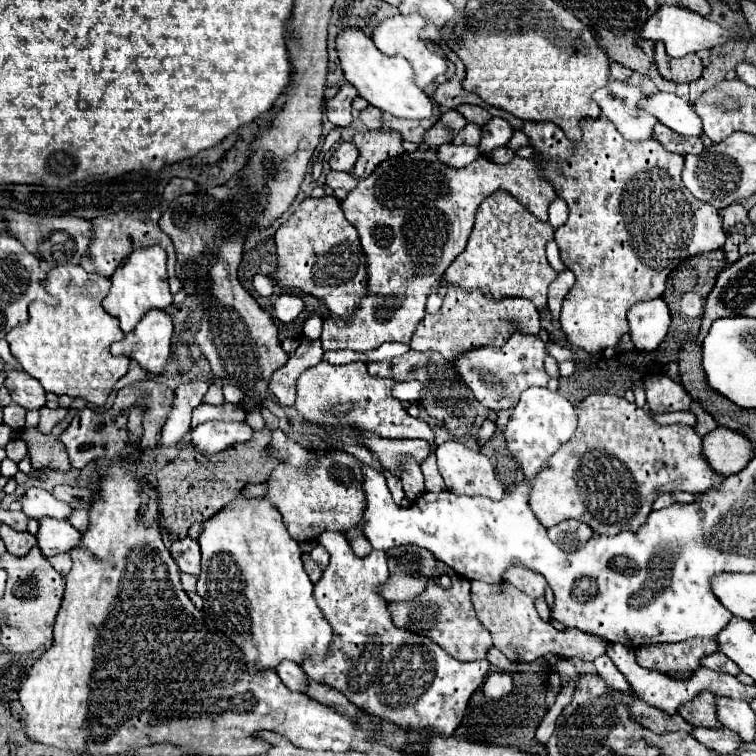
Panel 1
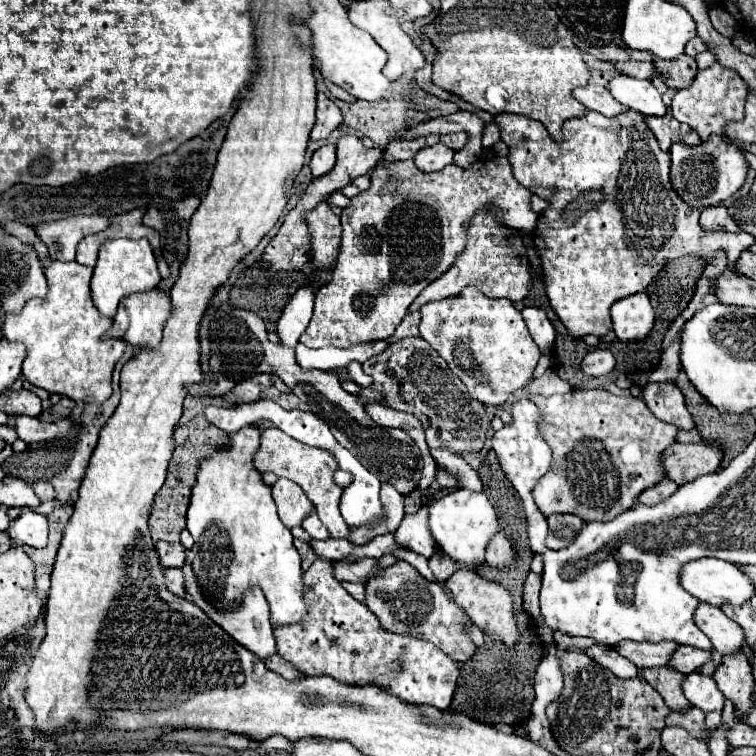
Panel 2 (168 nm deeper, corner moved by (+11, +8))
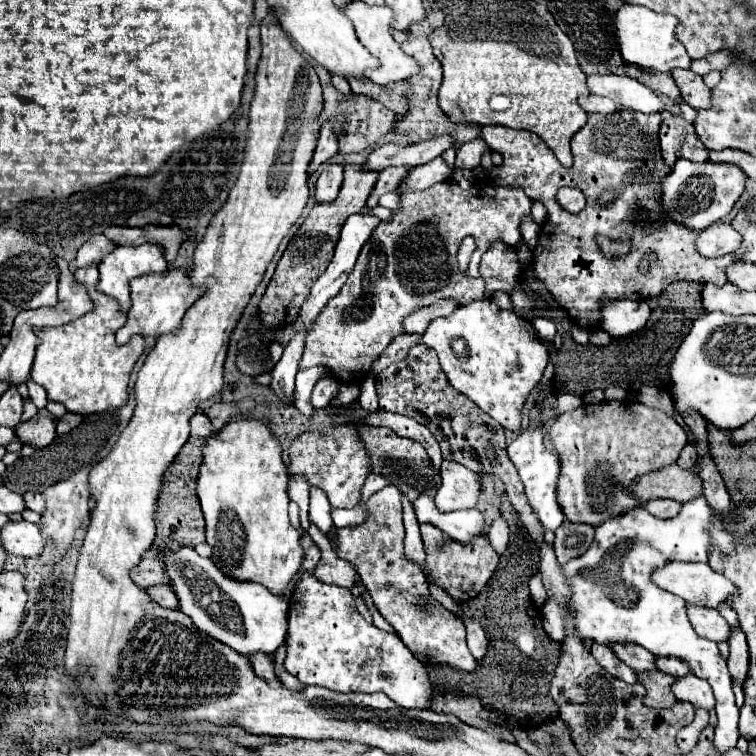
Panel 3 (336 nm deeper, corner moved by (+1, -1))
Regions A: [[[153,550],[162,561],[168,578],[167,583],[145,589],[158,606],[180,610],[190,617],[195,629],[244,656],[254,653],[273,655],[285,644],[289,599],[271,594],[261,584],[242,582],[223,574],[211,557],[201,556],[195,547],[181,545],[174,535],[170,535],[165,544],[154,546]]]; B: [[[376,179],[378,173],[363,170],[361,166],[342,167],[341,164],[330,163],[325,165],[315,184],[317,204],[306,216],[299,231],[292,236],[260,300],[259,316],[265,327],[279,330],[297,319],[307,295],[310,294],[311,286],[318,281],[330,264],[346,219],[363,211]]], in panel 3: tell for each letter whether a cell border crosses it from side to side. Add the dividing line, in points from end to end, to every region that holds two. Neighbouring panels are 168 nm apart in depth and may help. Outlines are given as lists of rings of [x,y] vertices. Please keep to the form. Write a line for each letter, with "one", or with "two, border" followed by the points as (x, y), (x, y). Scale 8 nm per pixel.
A: two, border (166, 584), (173, 589), (177, 597), (177, 608)
B: two, border (344, 167), (342, 183), (337, 196), (329, 203), (317, 203)

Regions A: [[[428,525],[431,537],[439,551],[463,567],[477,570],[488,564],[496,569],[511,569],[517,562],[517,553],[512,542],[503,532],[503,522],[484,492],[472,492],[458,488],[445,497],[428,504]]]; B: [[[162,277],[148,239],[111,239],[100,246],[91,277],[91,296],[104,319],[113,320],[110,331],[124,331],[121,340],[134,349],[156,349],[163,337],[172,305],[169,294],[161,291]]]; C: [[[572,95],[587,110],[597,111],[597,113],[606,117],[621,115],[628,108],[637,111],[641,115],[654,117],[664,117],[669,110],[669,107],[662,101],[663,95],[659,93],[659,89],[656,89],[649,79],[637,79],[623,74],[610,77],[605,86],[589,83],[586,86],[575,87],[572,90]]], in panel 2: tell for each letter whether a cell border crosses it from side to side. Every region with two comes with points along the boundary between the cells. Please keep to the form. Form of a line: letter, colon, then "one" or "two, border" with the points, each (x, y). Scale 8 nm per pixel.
A: two, border (502, 532), (499, 531), (488, 542), (484, 555), (486, 563)
B: two, border (157, 288), (133, 292), (126, 296), (117, 305), (113, 319)
C: two, border (605, 85), (607, 91), (617, 101), (629, 107)

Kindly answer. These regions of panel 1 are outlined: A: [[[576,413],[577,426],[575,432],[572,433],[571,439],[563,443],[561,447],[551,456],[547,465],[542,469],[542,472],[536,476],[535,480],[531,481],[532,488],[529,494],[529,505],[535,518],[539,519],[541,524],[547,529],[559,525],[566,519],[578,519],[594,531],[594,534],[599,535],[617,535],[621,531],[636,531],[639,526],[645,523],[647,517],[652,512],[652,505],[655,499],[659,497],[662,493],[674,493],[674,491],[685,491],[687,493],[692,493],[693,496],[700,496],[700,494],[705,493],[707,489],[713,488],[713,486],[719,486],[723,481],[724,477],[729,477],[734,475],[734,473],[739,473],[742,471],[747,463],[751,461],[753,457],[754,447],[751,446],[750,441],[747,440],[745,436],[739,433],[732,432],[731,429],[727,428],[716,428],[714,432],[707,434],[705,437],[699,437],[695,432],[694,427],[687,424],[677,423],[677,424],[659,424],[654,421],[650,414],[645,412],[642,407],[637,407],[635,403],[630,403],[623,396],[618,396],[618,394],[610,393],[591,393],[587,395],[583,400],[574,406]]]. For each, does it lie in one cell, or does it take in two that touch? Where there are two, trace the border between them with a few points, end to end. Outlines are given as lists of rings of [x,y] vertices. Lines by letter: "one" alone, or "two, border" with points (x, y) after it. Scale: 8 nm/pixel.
A: two, border (702, 438), (701, 454), (703, 459), (723, 477)

